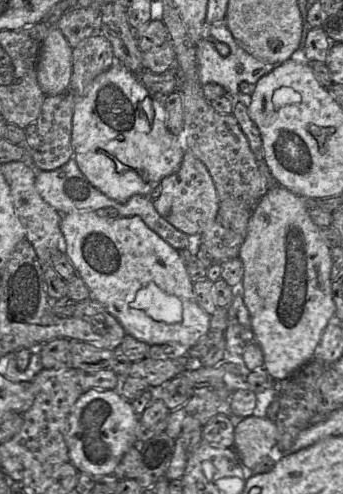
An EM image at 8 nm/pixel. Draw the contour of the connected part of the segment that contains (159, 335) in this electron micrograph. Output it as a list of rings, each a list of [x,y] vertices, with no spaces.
[[[95,212],[62,214],[60,229],[65,239],[65,254],[73,264],[77,274],[91,292],[92,298],[103,306],[122,325],[127,334],[150,346],[164,343],[179,343],[183,346],[194,346],[209,330],[210,316],[197,303],[193,293],[193,282],[187,273],[186,266],[177,249],[170,246],[159,235],[152,231],[139,216],[119,217],[109,220],[99,217]]]

